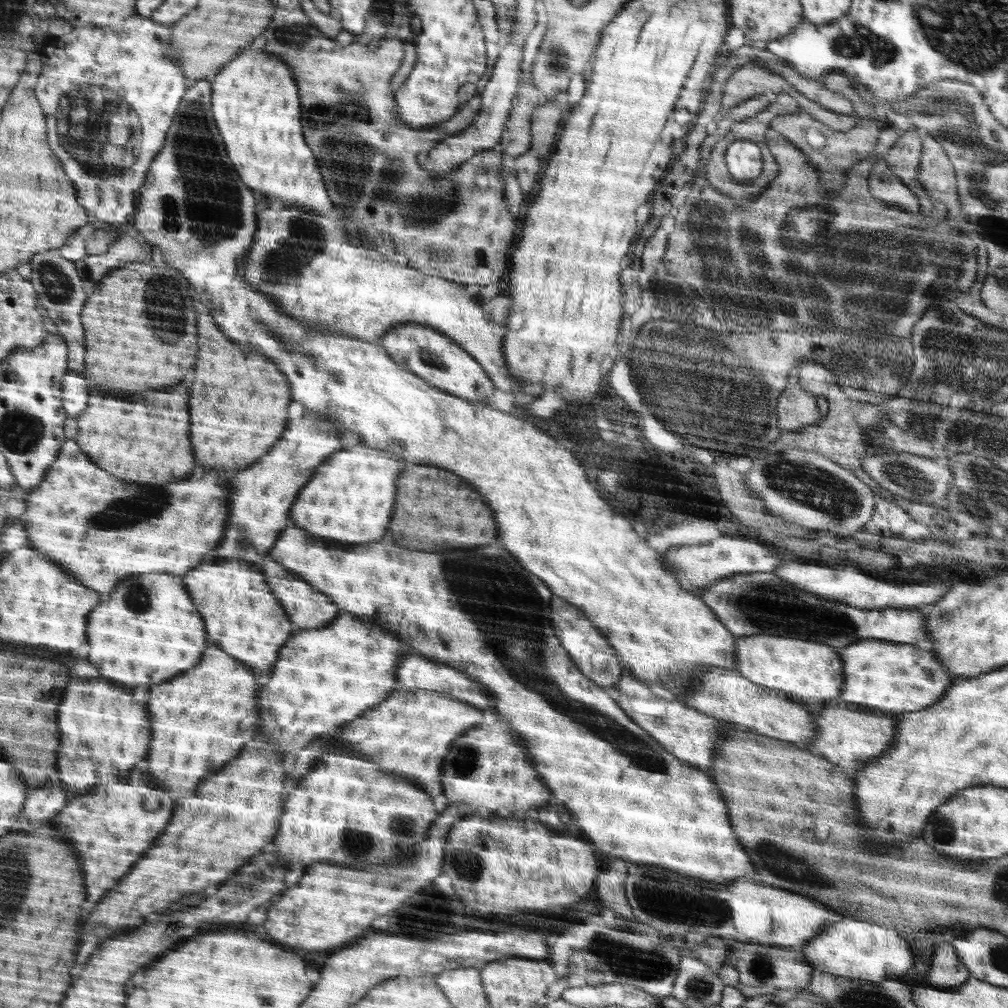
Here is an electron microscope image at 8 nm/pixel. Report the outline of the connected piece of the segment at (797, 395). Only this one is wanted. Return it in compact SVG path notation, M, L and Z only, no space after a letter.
M799 384L790 385L788 389L782 392L779 398L779 417L781 428L784 432L796 432L800 429L806 429L808 426L814 426L817 422L824 420L824 414L821 414L820 407L817 405L818 397L802 389Z

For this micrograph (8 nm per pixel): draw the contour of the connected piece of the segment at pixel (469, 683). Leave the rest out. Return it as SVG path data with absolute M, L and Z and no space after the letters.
M408 654L402 660L400 668L398 668L398 681L400 681L400 690L402 691L413 689L434 690L442 694L453 695L454 698L461 699L462 702L470 702L472 706L480 707L482 710L491 707L491 694L477 680L456 670L453 666L448 666L436 660L426 659L418 654Z

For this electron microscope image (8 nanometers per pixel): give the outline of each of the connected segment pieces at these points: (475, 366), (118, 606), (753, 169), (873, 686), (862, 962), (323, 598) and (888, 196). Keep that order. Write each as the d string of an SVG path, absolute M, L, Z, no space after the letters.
M418 324L398 326L397 329L386 333L378 345L385 347L394 360L402 364L402 367L420 375L430 383L430 386L438 387L448 394L457 395L458 398L467 401L485 402L485 398L494 392L495 385L488 372L482 370L480 363L472 358L471 354L466 354L463 347L428 326Z
M134 575L128 577L126 582L122 581L118 588L110 593L110 598L98 605L94 618L90 617L90 660L100 670L102 676L129 687L129 690L138 690L140 687L148 690L153 686L167 683L190 668L196 668L202 662L204 652L209 648L209 632L206 632L206 622L202 614L196 610L196 601L186 586L188 583L184 582L184 578L177 575Z
M742 140L734 142L730 150L726 152L726 164L730 166L730 174L738 182L752 181L763 172L760 150L754 142Z
M872 640L842 647L841 654L845 673L841 697L848 706L914 713L938 704L957 680L928 646Z
M859 919L826 926L826 934L822 934L822 938L814 936L806 941L801 949L813 970L822 970L846 978L866 979L875 983L888 980L890 976L906 974L914 964L912 952L900 936L899 930Z
M270 560L262 563L262 566L259 564L259 568L270 574L270 586L274 586L274 595L282 598L282 602L286 602L286 610L290 610L290 618L294 618L294 624L300 630L321 629L332 624L340 616L340 607L330 599L329 595L318 592L305 579L295 576L281 563Z
M880 157L876 160L869 178L869 190L874 190L873 197L878 200L884 200L892 206L898 206L910 214L918 214L918 198L914 192L904 186L901 178L889 168L888 163Z

